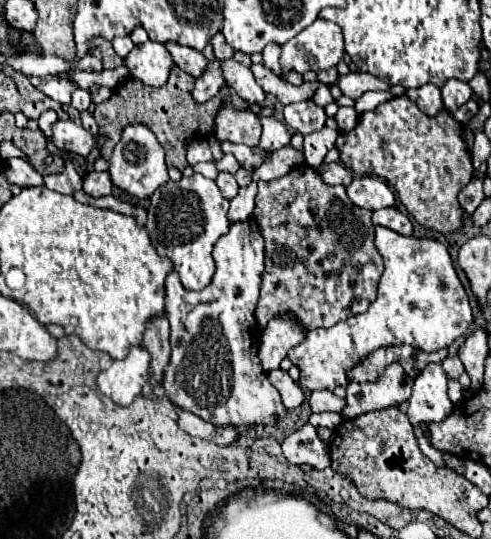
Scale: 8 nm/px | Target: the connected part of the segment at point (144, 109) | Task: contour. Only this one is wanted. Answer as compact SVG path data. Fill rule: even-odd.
M179 67L171 69L169 81L163 87L147 87L137 79L127 79L123 85L119 85L119 89L113 89L111 97L95 107L95 121L99 123L99 129L109 137L107 143L103 145L101 157L105 161L111 159L111 149L115 147L115 143L121 137L121 131L129 125L129 123L143 123L147 125L159 139L159 143L165 149L165 159L167 165L177 167L179 171L183 171L187 167L187 159L185 159L185 151L187 151L187 143L191 139L207 139L209 133L213 135L215 131L215 115L219 111L219 107L227 101L229 105L233 105L239 111L245 111L249 105L239 99L239 95L229 87L223 85L219 89L219 93L215 97L211 97L205 103L197 103L191 95L193 91L193 77L185 71L181 71Z

